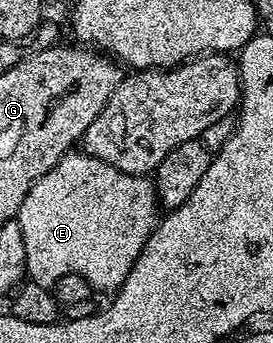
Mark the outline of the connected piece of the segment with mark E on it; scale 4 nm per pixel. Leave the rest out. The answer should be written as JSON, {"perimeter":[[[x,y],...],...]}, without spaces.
{"perimeter":[[[66,154],[51,171],[35,181],[28,197],[24,197],[24,205],[20,205],[17,220],[20,233],[24,233],[26,273],[33,282],[50,289],[57,279],[71,271],[88,280],[95,292],[114,293],[128,277],[136,257],[140,257],[148,237],[158,225],[158,193],[147,176],[124,173],[93,154],[74,154]]]}

